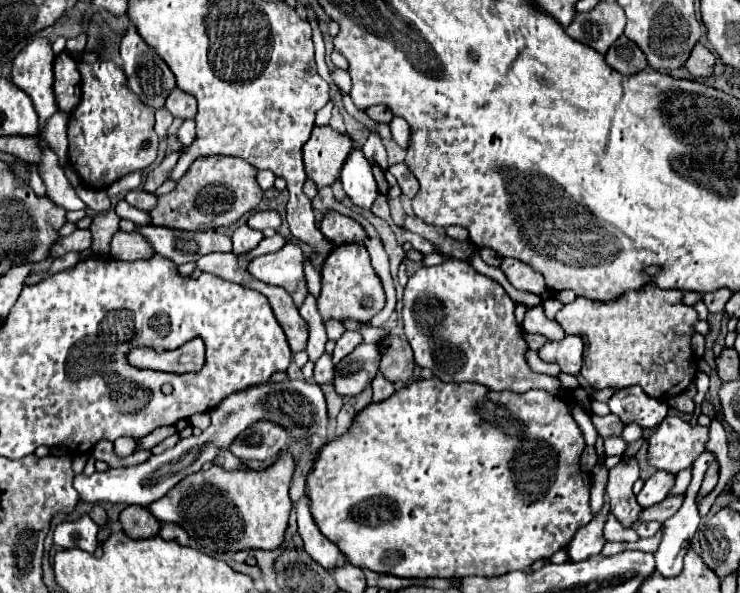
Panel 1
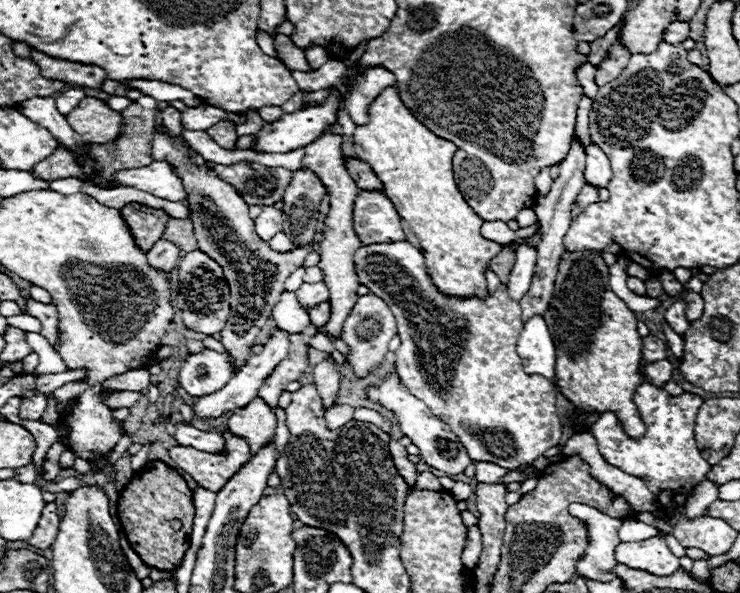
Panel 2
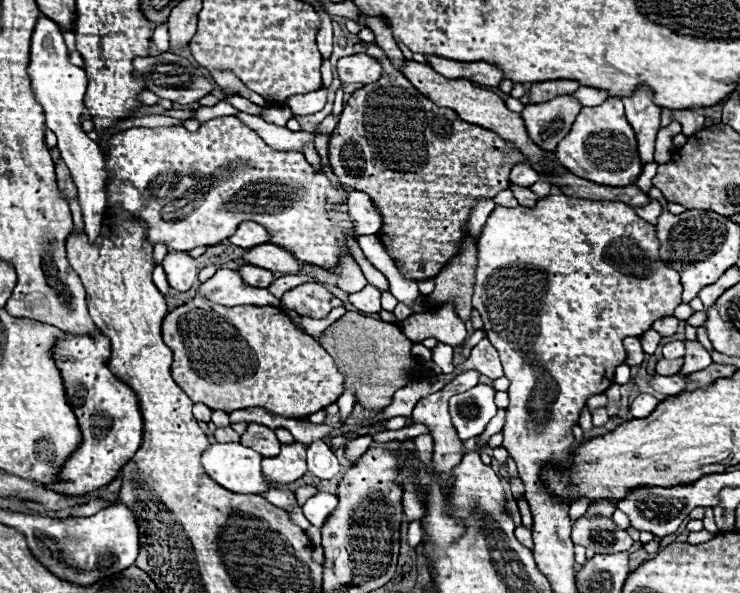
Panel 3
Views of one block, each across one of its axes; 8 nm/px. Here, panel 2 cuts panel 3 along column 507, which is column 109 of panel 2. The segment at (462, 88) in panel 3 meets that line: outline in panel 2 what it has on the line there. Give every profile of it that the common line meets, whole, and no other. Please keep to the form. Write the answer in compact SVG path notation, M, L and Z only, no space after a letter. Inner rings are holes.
M86 96L80 104L66 116L72 130L84 142L110 142L120 134L122 114L108 108L104 100Z

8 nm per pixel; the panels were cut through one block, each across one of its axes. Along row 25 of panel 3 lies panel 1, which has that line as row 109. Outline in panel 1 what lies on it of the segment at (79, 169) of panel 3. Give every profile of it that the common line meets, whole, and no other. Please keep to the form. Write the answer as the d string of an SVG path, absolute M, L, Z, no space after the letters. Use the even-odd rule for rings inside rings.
M36 36L18 52L12 64L12 82L32 98L40 116L40 128L58 110L52 92L54 58L52 44L46 38Z

